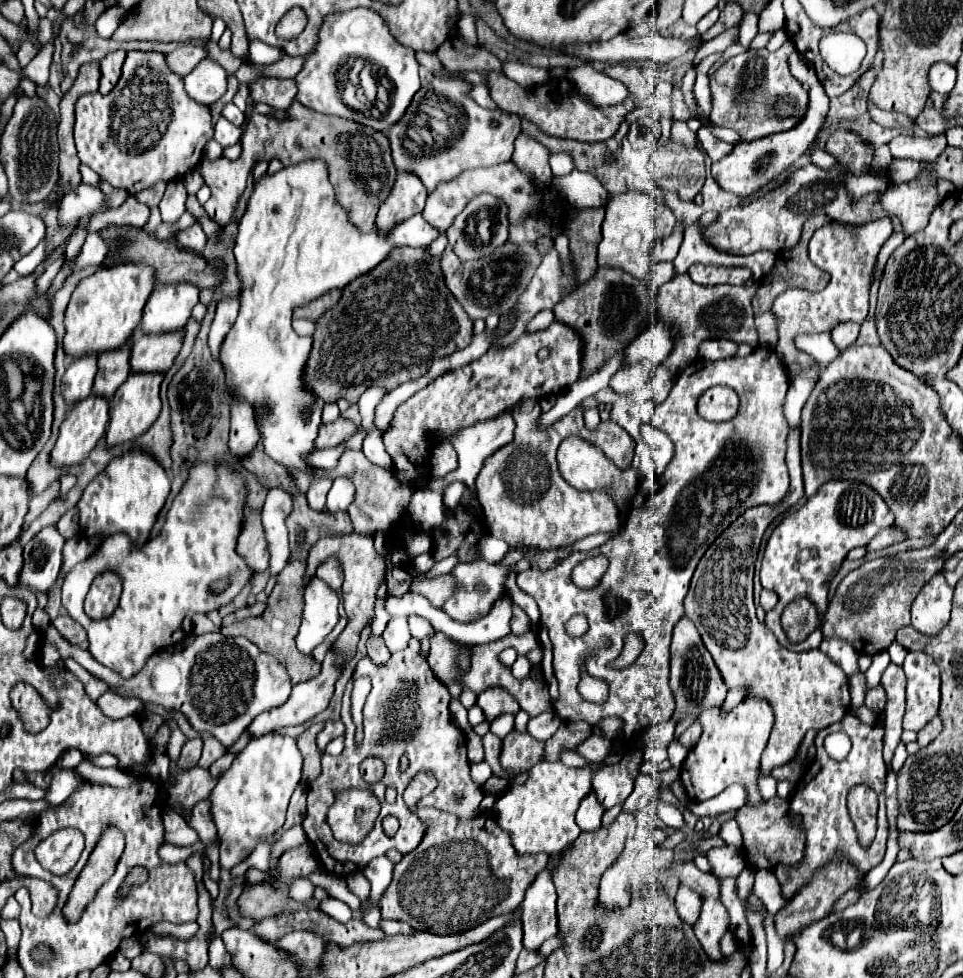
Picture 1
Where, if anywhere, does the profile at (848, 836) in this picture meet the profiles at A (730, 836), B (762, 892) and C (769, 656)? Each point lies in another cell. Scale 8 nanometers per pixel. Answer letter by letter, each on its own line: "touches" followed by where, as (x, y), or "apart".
A: apart
B: touches (780, 885)
C: touches (835, 722)

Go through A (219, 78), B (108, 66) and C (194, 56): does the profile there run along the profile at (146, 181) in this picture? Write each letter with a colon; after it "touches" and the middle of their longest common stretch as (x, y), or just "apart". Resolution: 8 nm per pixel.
A: touches (190, 95)
B: touches (118, 77)
C: touches (171, 68)

